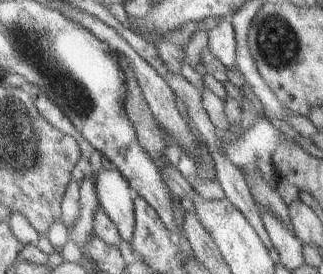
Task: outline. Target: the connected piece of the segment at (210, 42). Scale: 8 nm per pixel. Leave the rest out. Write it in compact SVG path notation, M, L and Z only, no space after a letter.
M220 18L218 24L207 32L207 50L226 69L234 68L234 28L229 19Z

